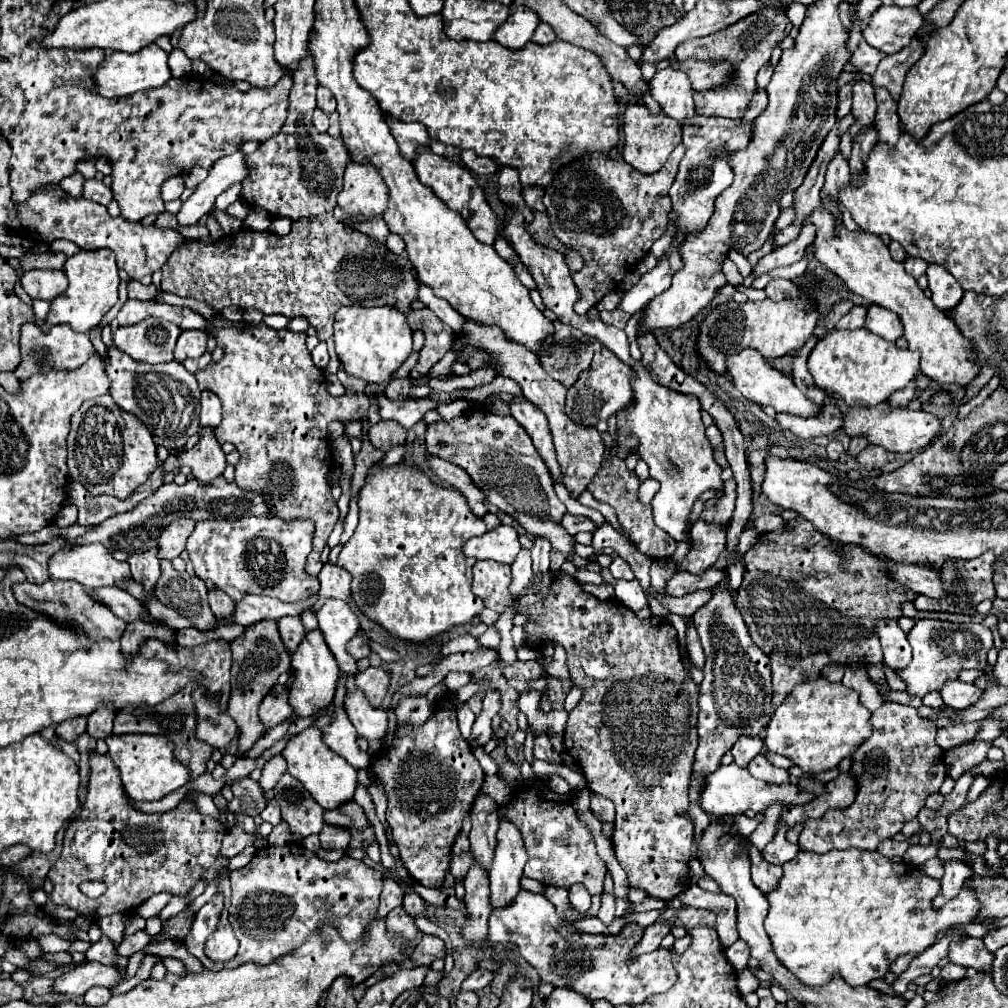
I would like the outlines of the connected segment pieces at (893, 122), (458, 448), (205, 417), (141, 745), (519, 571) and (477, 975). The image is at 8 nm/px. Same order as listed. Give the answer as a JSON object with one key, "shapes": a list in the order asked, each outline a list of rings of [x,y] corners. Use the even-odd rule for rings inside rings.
{"shapes":[[[[876,88],[876,102],[878,102],[878,112],[876,112],[874,124],[878,128],[880,140],[894,146],[902,134],[900,118],[896,112],[898,102],[890,96],[890,92],[886,88]]],[[[480,408],[476,410],[476,418],[470,418],[470,414],[464,412],[452,422],[428,424],[428,452],[464,468],[490,504],[510,514],[534,538],[546,538],[552,544],[552,550],[570,558],[574,554],[576,540],[560,524],[562,516],[566,514],[566,506],[558,500],[554,480],[538,456],[530,436],[512,416],[480,412]]],[[[202,392],[200,396],[200,426],[216,428],[220,424],[220,400],[212,392]]],[[[122,734],[122,736],[108,736],[106,744],[108,754],[120,768],[122,784],[132,800],[160,800],[166,794],[190,782],[190,770],[186,770],[184,764],[176,760],[174,744],[170,744],[170,738],[166,736]]],[[[522,550],[518,554],[518,558],[512,564],[512,582],[510,582],[510,596],[514,598],[514,602],[518,602],[520,592],[530,584],[532,578],[532,560],[530,560],[530,552]]],[[[474,970],[464,982],[462,982],[462,992],[478,992],[480,988],[488,986],[492,982],[494,974],[490,970]]]]}

